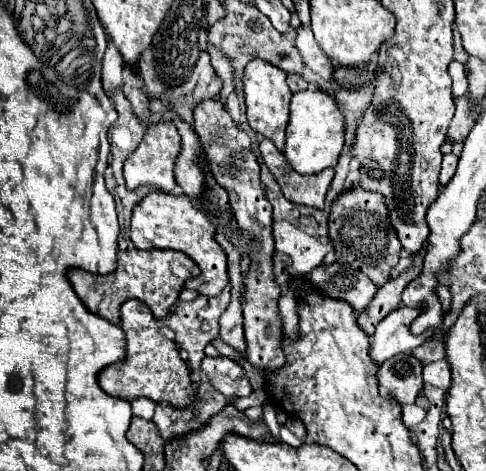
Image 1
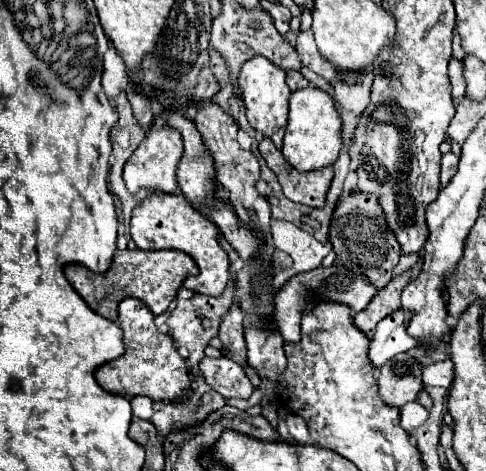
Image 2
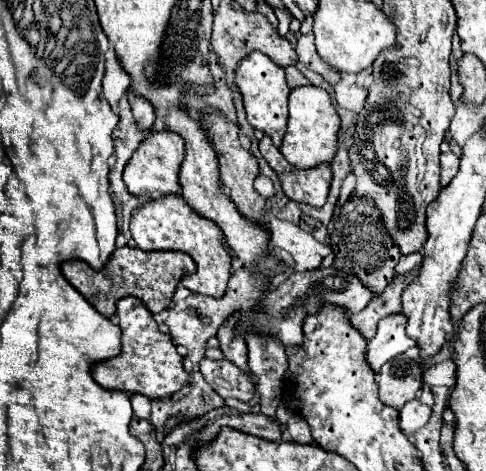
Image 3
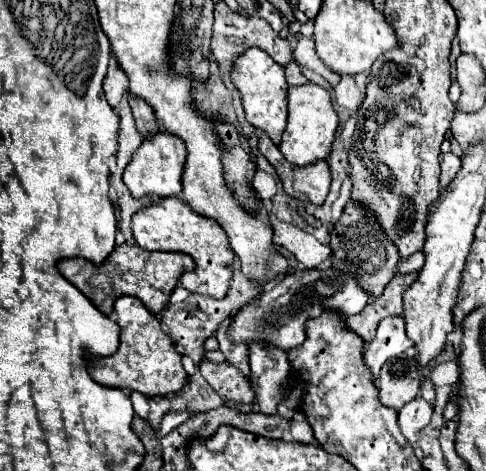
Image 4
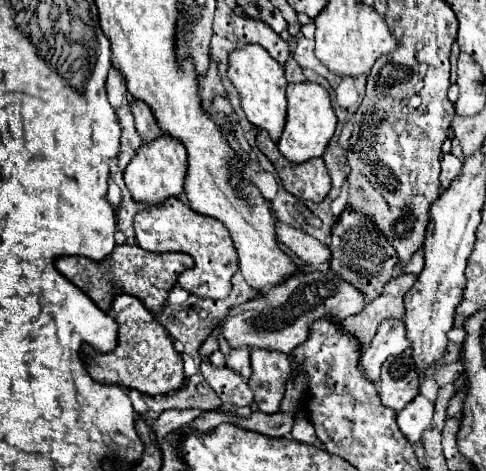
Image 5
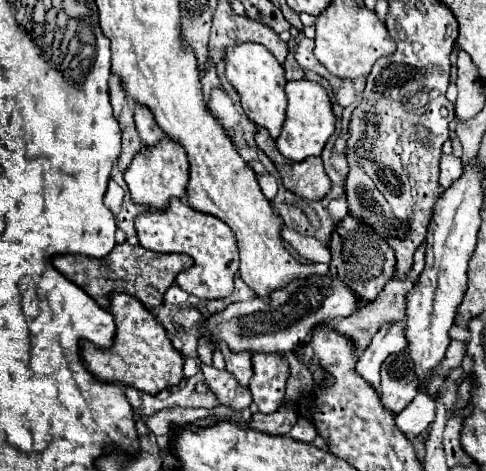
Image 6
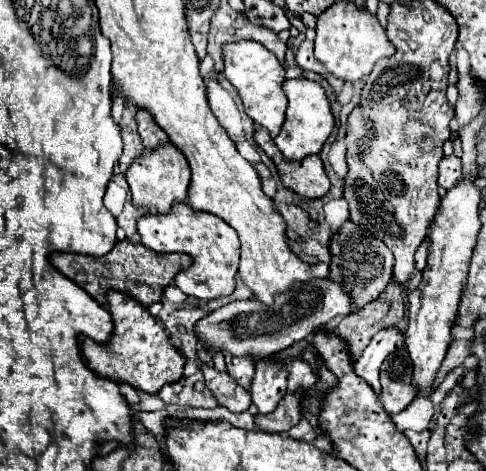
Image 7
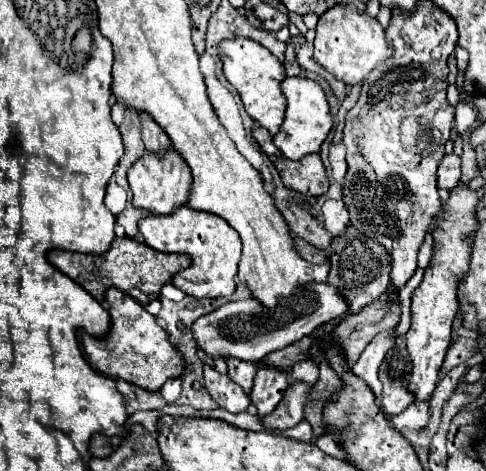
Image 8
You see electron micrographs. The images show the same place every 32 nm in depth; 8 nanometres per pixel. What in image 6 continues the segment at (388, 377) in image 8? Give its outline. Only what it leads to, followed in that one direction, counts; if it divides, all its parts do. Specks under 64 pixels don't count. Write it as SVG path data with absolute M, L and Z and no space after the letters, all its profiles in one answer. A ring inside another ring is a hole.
M408 352L392 354L382 364L382 384L380 384L380 400L386 410L392 414L402 412L418 394L418 380L412 368L412 360Z

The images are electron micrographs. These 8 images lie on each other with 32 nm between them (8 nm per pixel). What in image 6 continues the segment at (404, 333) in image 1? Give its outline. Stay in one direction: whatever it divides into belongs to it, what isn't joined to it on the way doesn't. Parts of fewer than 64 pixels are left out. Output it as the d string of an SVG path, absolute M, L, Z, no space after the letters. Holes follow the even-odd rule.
M384 324L376 336L372 338L370 346L356 362L356 372L374 388L380 388L380 366L382 362L400 350L406 348L404 330L400 324Z

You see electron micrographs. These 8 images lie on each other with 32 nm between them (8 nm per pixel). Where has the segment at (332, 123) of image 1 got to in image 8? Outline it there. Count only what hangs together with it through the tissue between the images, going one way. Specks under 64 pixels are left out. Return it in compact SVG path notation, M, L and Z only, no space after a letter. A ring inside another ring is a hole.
M286 76L280 88L286 96L286 114L284 114L280 132L274 136L274 144L286 158L300 160L302 156L320 150L320 144L326 140L332 128L332 116L328 110L324 90L320 88L318 82L304 76Z

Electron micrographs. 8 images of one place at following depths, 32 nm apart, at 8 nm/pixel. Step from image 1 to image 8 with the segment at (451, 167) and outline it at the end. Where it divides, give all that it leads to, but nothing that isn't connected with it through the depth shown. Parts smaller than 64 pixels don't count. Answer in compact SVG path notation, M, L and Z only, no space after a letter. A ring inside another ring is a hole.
M444 156L438 166L438 186L444 190L454 190L460 182L460 156Z

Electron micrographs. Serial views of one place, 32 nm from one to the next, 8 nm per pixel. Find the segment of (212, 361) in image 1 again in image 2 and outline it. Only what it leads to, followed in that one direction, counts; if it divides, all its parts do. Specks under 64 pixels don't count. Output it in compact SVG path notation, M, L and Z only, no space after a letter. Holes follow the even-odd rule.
M222 356L218 360L204 358L200 362L200 372L202 372L204 380L224 398L248 400L254 392L254 386L248 380L244 368L240 368L226 356Z

